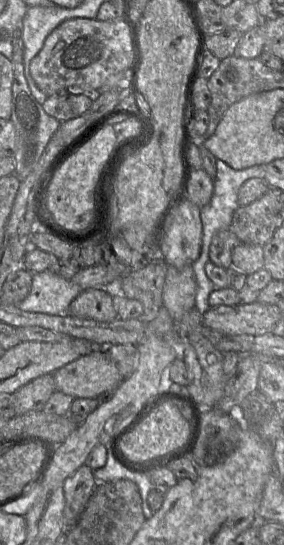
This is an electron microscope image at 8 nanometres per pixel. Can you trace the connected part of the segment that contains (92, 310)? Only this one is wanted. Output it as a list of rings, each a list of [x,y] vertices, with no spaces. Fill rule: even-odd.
[[[92,288],[82,292],[71,302],[69,314],[74,317],[111,322],[118,318],[113,305],[112,289]]]

